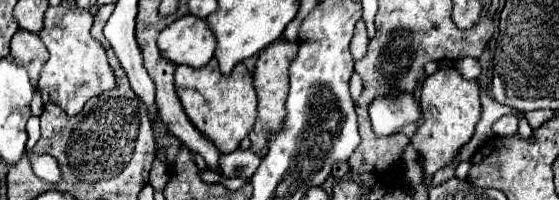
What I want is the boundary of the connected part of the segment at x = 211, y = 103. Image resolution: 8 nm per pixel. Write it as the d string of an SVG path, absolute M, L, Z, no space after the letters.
M211 58L203 68L191 66L177 66L175 70L175 90L181 100L181 106L191 120L191 124L207 136L215 146L229 154L239 148L241 140L251 132L255 118L257 118L257 98L253 88L253 78L247 72L245 64L237 64L231 76L223 76L219 72L217 60Z

